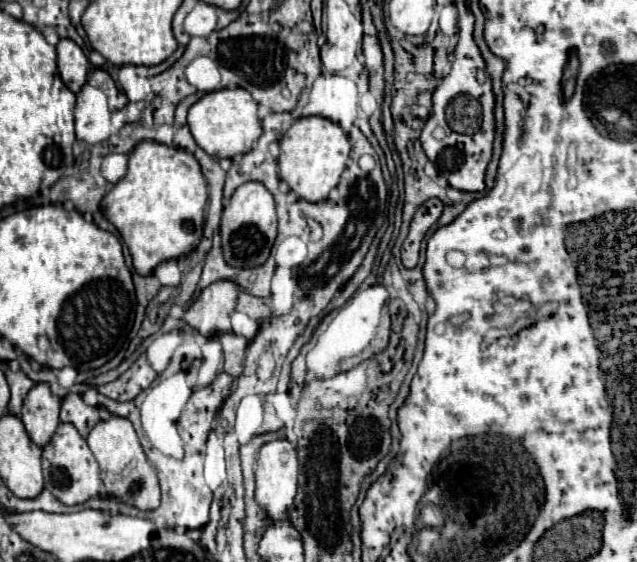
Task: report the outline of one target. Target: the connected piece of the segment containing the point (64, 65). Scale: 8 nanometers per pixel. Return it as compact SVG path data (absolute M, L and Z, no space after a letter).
M61 39L57 45L57 63L59 63L59 73L63 83L77 93L85 81L87 81L87 71L89 71L89 61L81 47L73 43L71 39Z

